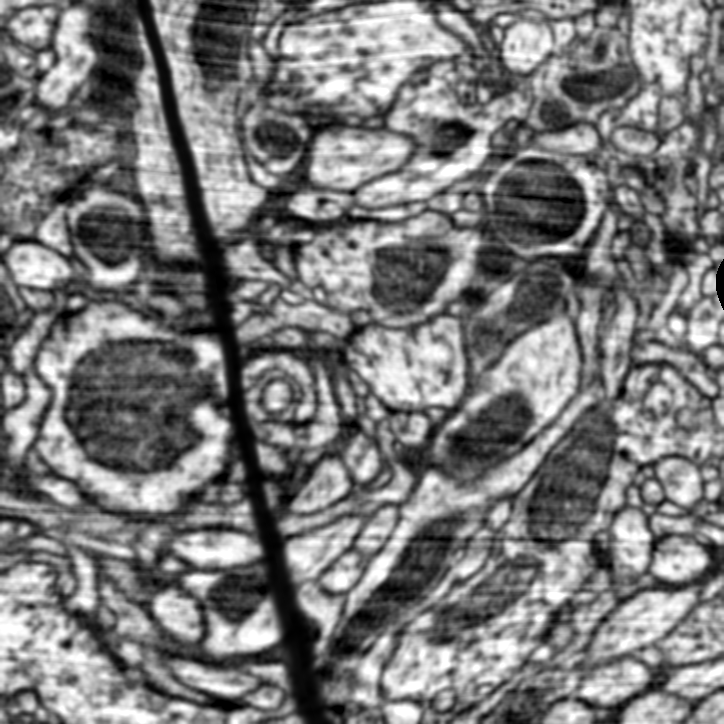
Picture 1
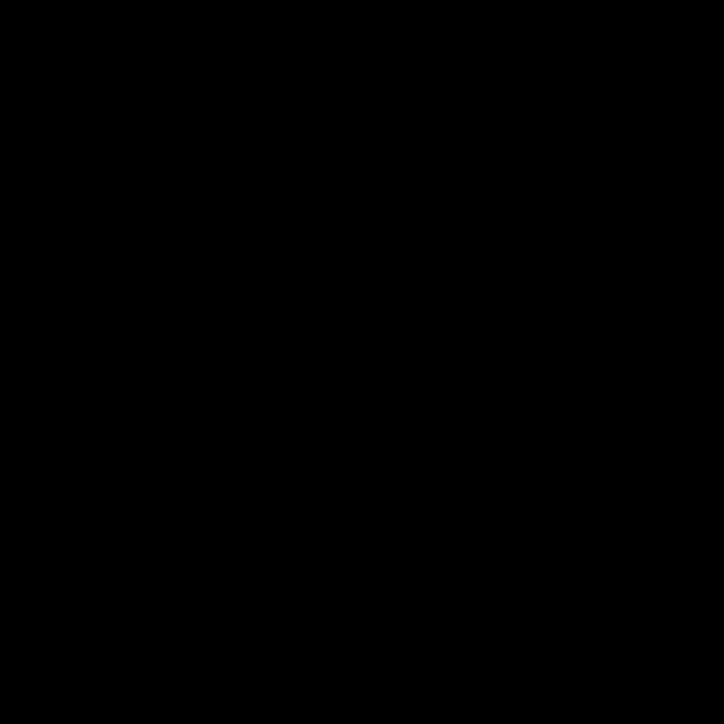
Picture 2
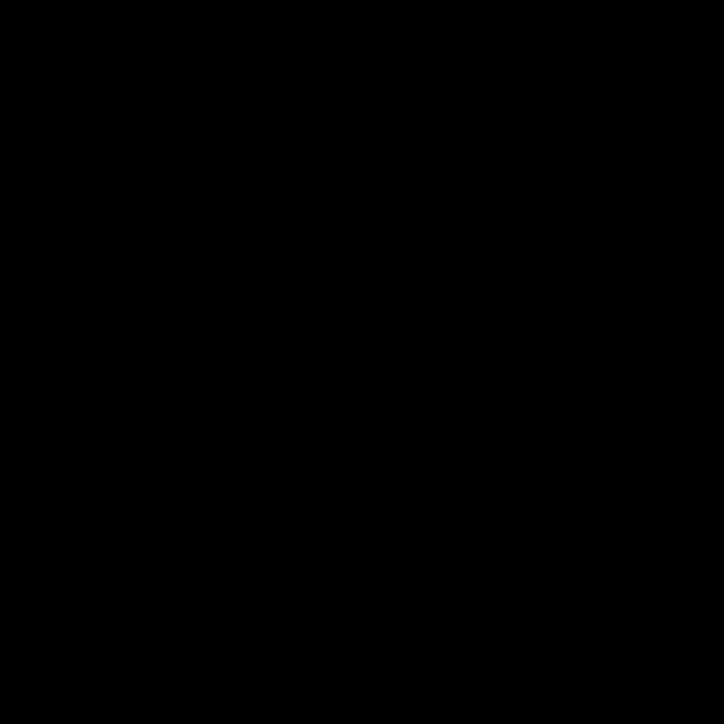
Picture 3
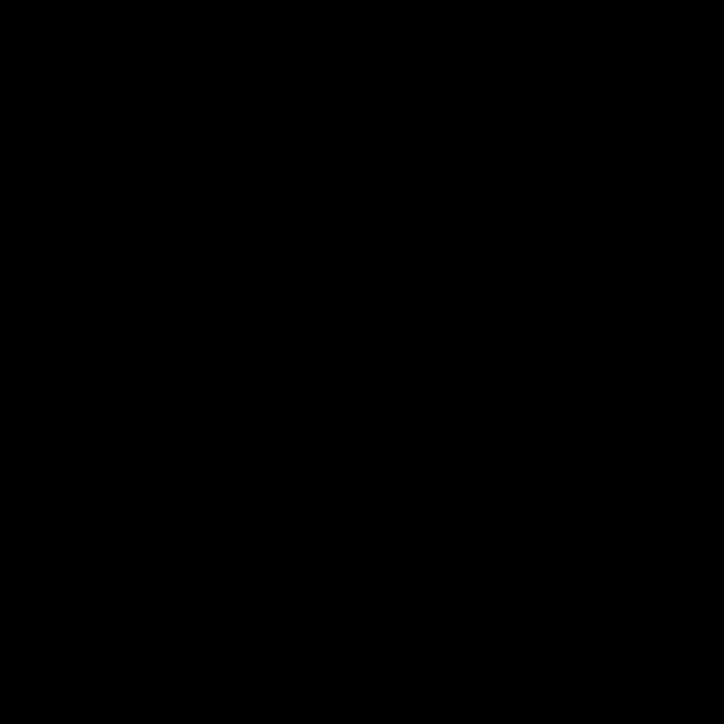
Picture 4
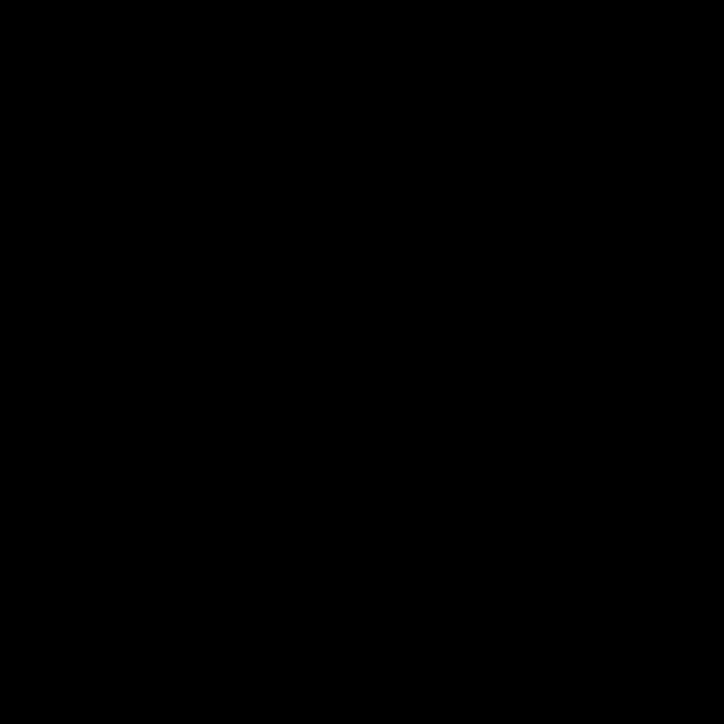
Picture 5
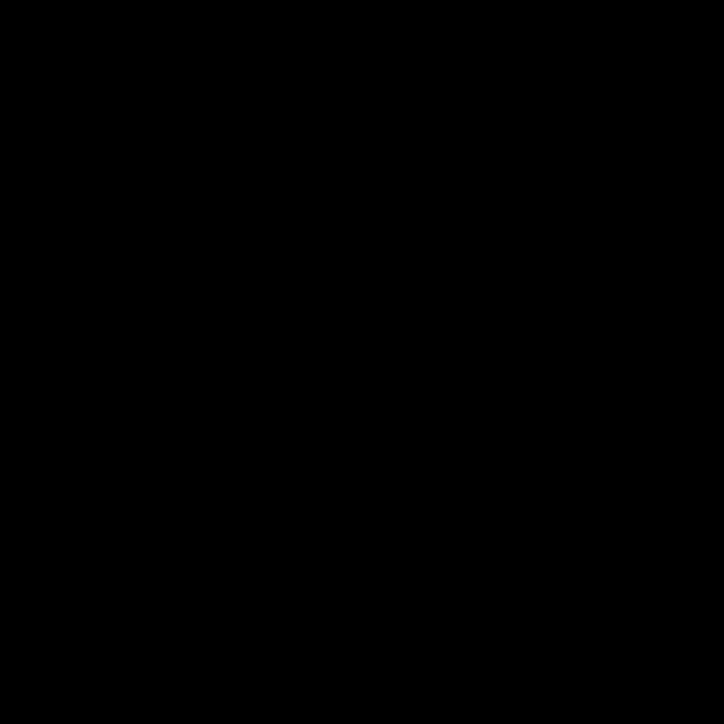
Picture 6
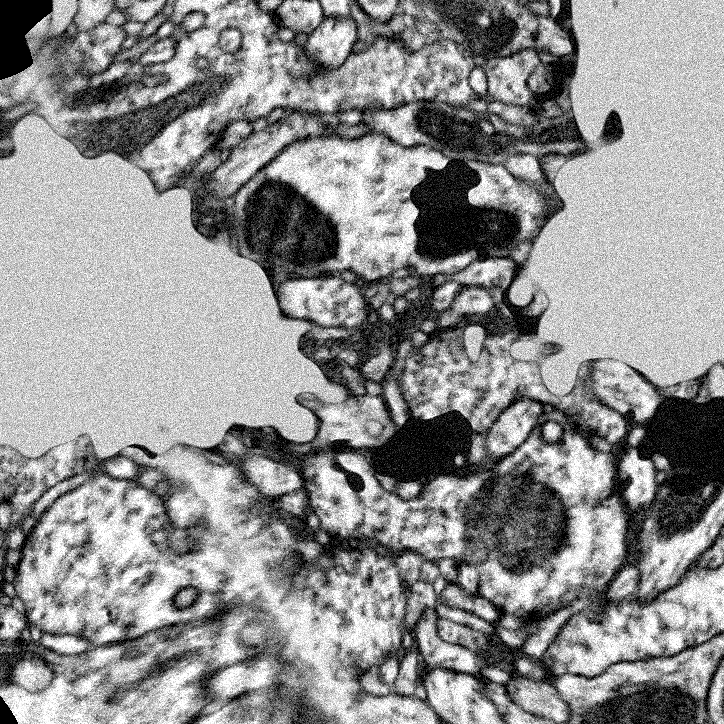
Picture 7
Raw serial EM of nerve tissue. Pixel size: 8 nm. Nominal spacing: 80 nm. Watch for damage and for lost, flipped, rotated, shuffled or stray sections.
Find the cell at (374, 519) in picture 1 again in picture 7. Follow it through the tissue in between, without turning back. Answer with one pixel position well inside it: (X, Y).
(503, 270)

